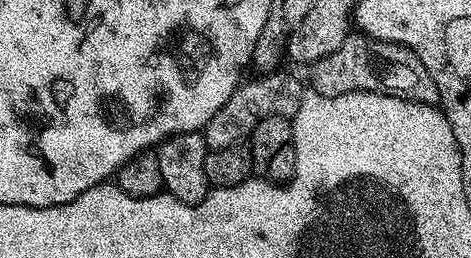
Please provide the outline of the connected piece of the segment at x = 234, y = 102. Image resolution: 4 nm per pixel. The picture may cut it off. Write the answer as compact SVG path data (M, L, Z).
M281 73L259 74L256 80L247 78L240 83L229 98L229 102L225 102L225 106L221 106L221 110L217 110L217 114L213 114L213 118L209 118L207 125L201 129L202 138L207 143L208 149L224 148L250 137L257 122L266 116L294 117L304 89L293 77Z

